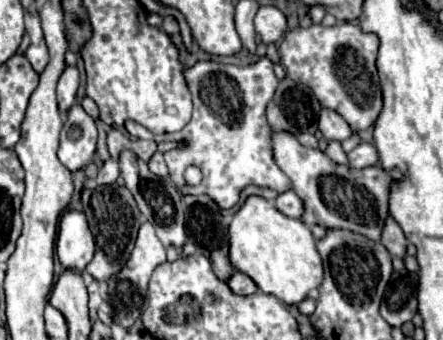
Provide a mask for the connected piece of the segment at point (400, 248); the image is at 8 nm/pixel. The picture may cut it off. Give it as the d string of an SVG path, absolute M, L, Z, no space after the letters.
M393 217L387 219L385 223L385 229L383 229L383 237L381 237L381 243L387 247L387 251L399 259L405 257L407 253L407 237L403 235L403 229L395 223Z

